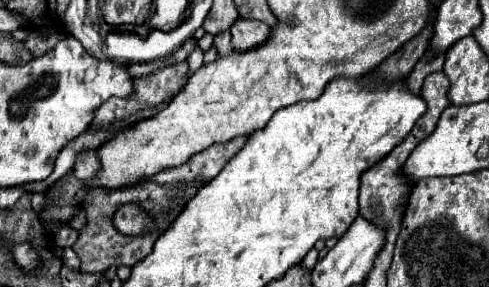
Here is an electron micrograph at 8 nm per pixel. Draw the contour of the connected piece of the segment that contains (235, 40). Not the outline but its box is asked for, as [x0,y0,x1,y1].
[230,18,272,52]

